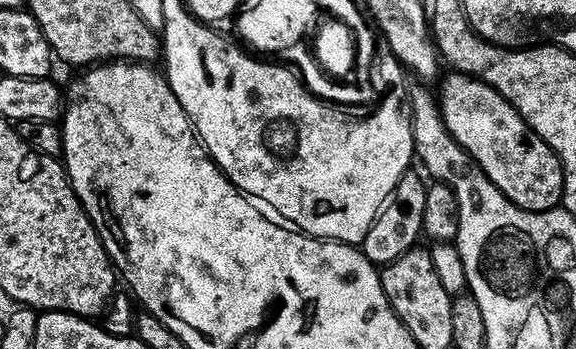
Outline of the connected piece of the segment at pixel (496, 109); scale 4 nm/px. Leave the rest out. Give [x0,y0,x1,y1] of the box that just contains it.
[436,72,560,210]

